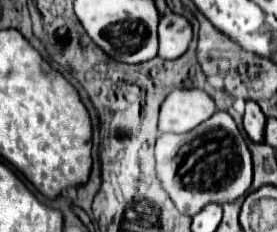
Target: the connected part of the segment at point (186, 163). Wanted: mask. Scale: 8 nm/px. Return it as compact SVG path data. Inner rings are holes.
M216 112L210 120L202 122L198 128L186 134L162 134L156 142L156 170L164 190L174 200L176 208L188 216L198 214L208 202L232 202L244 196L252 184L252 156L244 136L240 134L236 122L228 112Z

